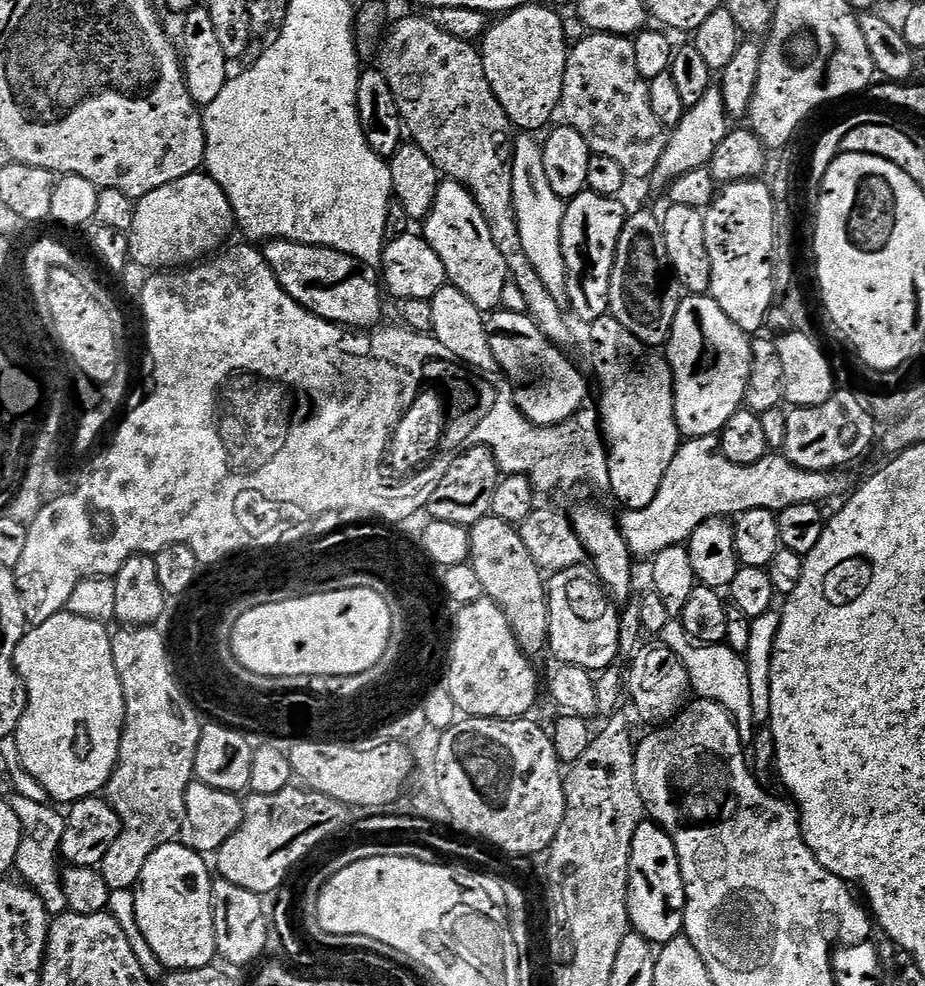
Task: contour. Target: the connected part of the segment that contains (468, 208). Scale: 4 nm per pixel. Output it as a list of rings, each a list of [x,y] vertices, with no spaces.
[[[441,179],[436,186],[432,208],[424,217],[422,227],[425,242],[432,247],[444,267],[447,283],[462,294],[466,294],[466,298],[470,298],[470,302],[479,308],[481,313],[487,314],[493,311],[500,304],[500,295],[506,283],[506,266],[500,257],[500,251],[494,246],[492,229],[484,219],[484,212],[476,205],[476,199],[472,197],[471,192],[456,180]]]

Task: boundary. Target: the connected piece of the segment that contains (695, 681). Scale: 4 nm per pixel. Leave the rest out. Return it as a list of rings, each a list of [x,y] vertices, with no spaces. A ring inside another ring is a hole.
[[[672,618],[672,621],[665,626],[662,644],[684,663],[693,693],[701,699],[713,701],[726,709],[728,715],[736,722],[736,732],[739,734],[741,743],[746,746],[751,744],[754,735],[754,721],[751,714],[750,684],[747,680],[745,661],[739,655],[736,657],[723,643],[698,644],[691,640],[684,633],[684,627],[680,624],[679,619],[676,618]]]

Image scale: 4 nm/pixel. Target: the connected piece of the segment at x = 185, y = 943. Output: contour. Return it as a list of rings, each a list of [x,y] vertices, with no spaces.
[[[169,842],[154,850],[140,870],[134,885],[136,897],[132,900],[132,912],[136,915],[136,928],[144,944],[165,964],[165,969],[206,968],[216,956],[216,931],[212,928],[212,894],[205,857],[182,842]]]

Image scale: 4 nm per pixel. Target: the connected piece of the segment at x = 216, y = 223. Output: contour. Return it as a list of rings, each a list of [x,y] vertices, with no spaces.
[[[192,172],[186,178],[178,178],[135,201],[132,223],[126,229],[127,255],[132,260],[136,259],[142,267],[152,268],[148,270],[168,270],[173,266],[188,266],[193,262],[203,261],[209,254],[215,253],[219,249],[216,247],[219,246],[220,239],[227,234],[228,227],[233,227],[233,224],[232,207],[224,191],[213,182],[211,176]]]

